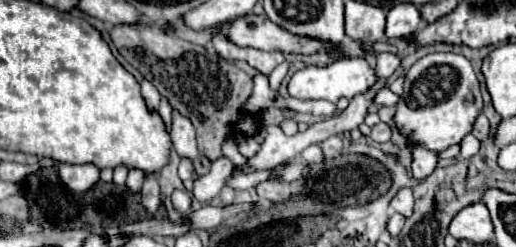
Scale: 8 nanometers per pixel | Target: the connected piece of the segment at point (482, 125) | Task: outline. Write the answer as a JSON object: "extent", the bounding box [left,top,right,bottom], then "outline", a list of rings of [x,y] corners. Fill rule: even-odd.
{"extent":[472,113,490,141],"outline":[[[484,113],[478,115],[478,119],[474,121],[474,127],[472,127],[472,135],[476,135],[480,141],[486,139],[490,135],[490,125],[488,125],[488,119]]]}

